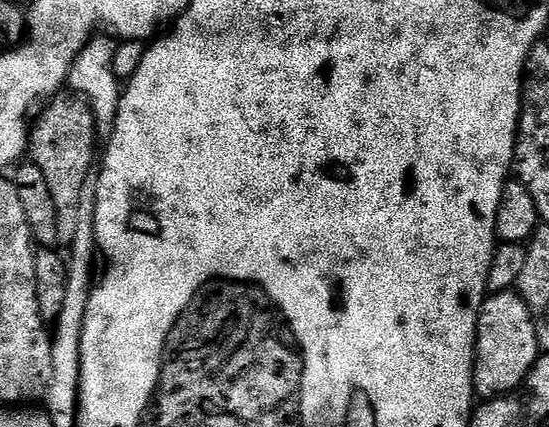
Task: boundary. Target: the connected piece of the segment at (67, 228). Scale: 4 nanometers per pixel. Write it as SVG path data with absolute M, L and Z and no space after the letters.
M58 96L45 107L46 111L33 123L30 131L28 158L33 166L44 172L48 189L52 191L52 201L56 203L56 232L58 246L68 248L76 240L76 223L80 217L81 192L91 181L90 169L95 169L94 153L98 150L100 137L97 120L81 97Z

